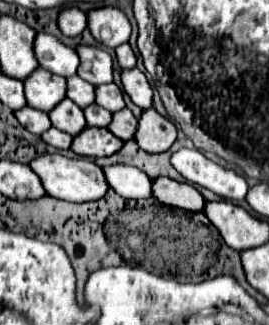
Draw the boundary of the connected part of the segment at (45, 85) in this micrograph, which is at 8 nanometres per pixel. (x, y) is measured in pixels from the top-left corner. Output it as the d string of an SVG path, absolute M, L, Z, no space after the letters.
M43 68L33 70L23 80L23 84L25 84L27 106L43 110L43 112L53 110L65 98L65 92L67 92L65 78L55 76L49 70L43 70Z

